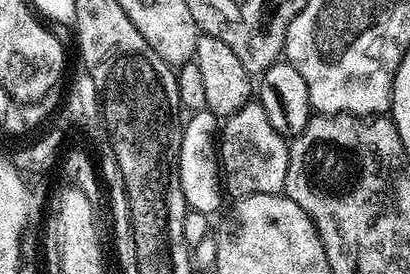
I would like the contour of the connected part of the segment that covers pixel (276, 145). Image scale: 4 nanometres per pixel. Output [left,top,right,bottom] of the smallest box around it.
[220,102,290,198]

